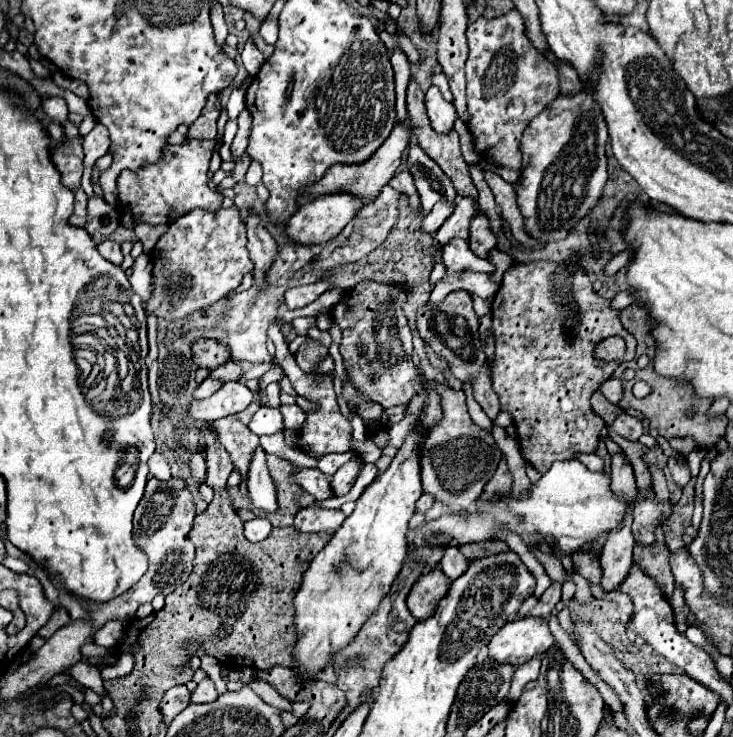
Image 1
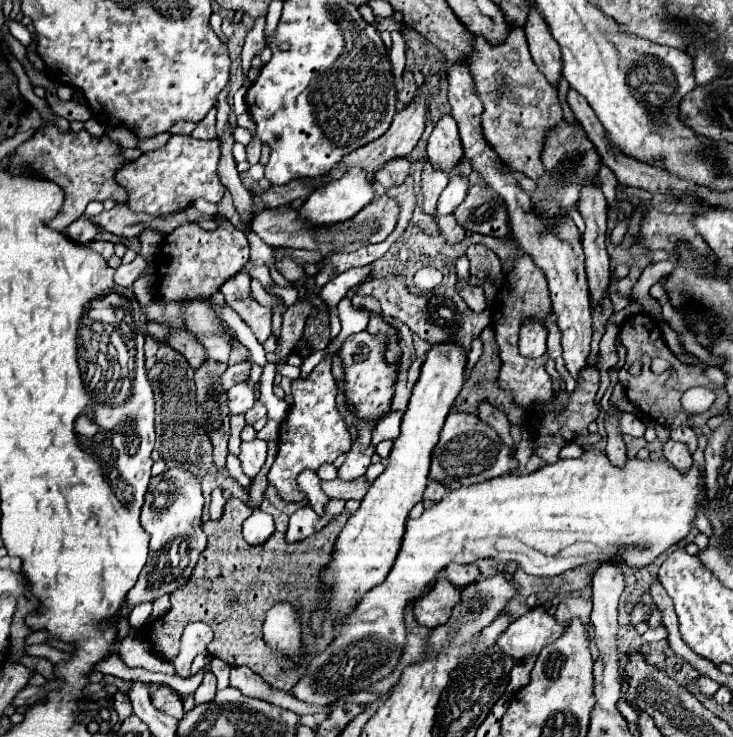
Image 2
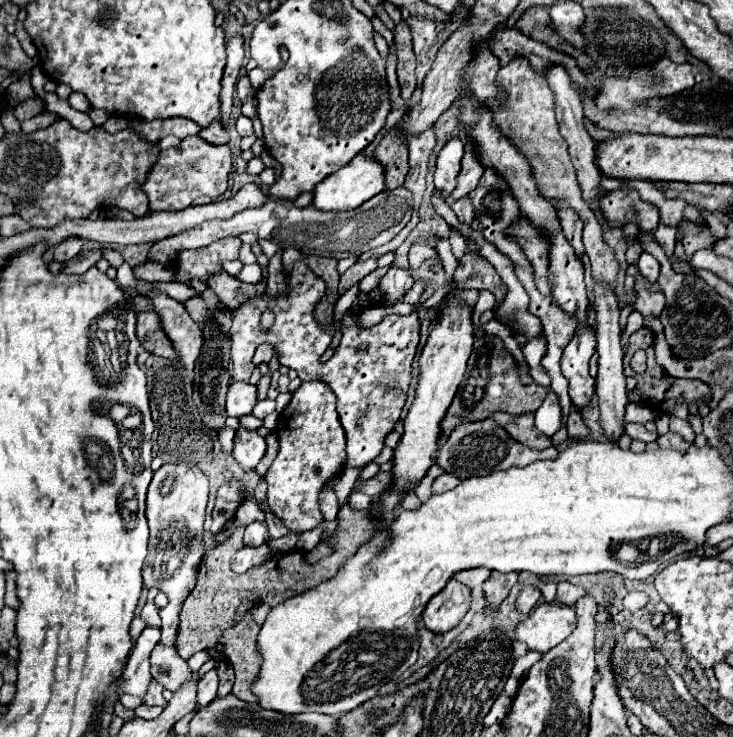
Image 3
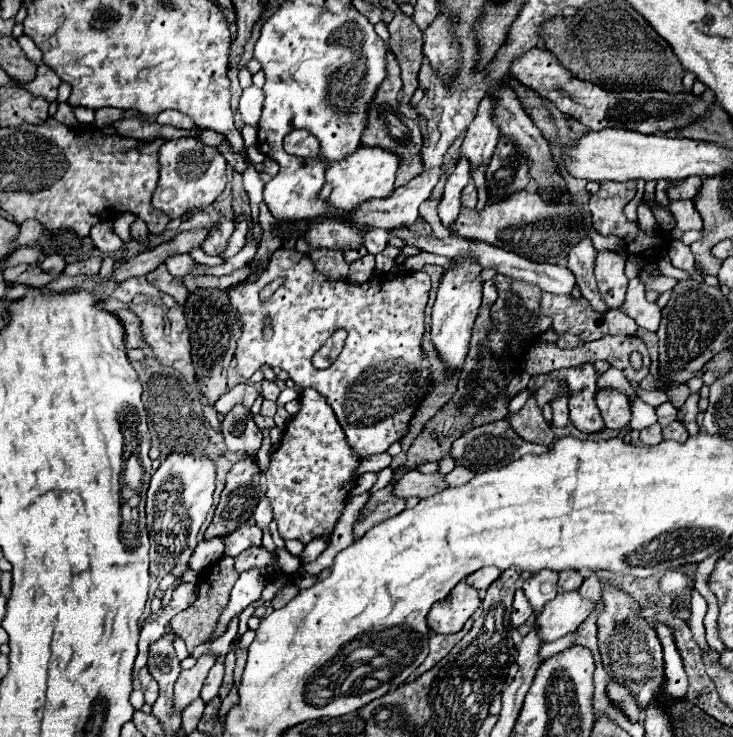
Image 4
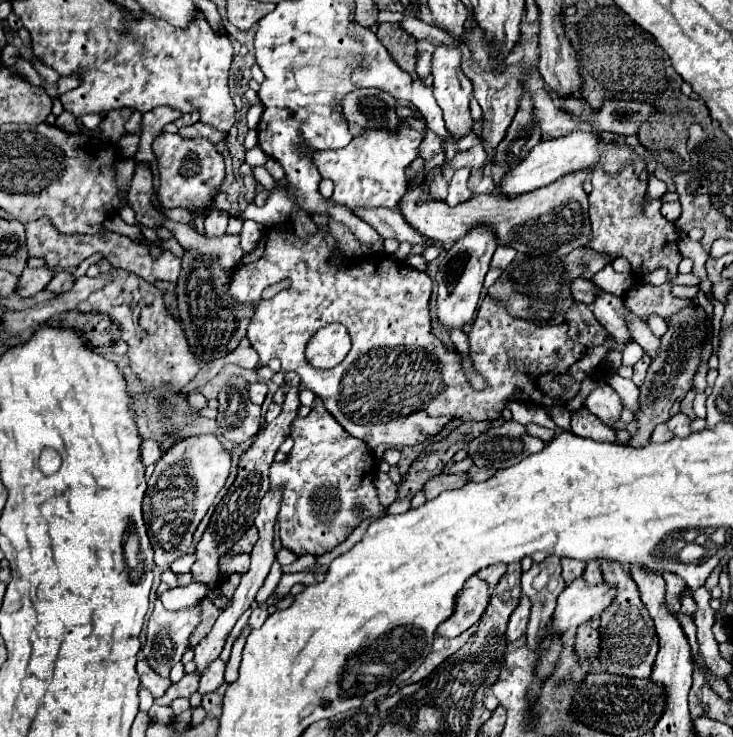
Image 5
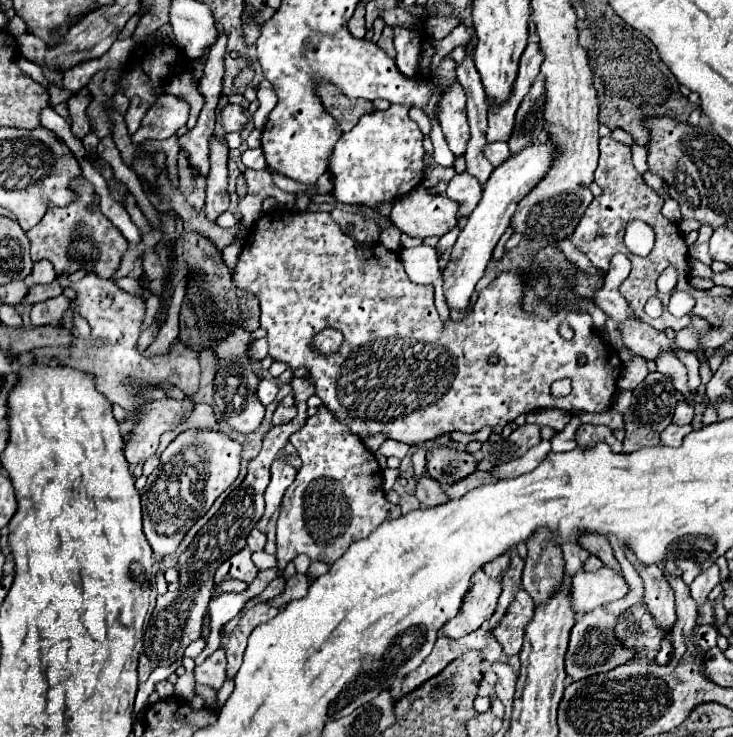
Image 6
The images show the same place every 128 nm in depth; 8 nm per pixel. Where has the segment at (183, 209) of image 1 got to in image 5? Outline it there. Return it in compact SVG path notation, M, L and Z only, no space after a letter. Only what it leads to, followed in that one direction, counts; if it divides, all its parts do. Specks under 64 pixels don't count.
M164 132L152 144L152 150L158 160L160 172L160 188L158 202L162 208L186 208L192 212L200 212L208 206L216 192L220 192L224 184L224 158L216 152L214 144L204 138L186 140L180 134Z

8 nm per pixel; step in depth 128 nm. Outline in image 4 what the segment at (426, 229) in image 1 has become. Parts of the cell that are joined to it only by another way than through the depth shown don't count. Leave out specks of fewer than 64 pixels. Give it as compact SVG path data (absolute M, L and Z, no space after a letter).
M492 96L482 98L482 102L478 106L478 114L464 134L462 156L468 158L468 162L472 164L472 170L490 162L490 156L492 156L492 152L498 144L498 138L500 138L500 130L490 122L492 104L494 104Z

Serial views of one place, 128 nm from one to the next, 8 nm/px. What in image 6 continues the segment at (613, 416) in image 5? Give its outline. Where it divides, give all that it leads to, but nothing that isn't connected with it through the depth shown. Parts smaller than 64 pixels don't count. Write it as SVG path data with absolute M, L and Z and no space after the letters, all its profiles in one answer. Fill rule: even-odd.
M278 208L264 214L252 226L234 268L232 282L236 288L260 298L260 328L266 330L270 356L288 364L290 370L306 368L314 384L314 394L338 422L346 424L350 432L362 440L384 434L386 438L420 446L454 430L472 434L484 426L506 426L510 420L516 420L516 416L540 408L560 408L566 412L606 412L612 408L622 366L618 354L608 352L602 338L594 336L588 314L560 310L548 320L526 314L520 308L524 280L516 272L500 274L478 294L476 306L462 320L444 324L434 308L434 288L410 282L396 252L380 244L358 246L340 230L330 212L300 214ZM563 320L568 320L574 330L572 340L564 340L558 332ZM328 326L342 330L344 344L338 354L332 356L312 354L312 336ZM490 356L498 356L498 362L490 364ZM580 356L586 356L584 366L578 364ZM558 378L572 380L572 392L564 398L556 398L550 392L552 382Z

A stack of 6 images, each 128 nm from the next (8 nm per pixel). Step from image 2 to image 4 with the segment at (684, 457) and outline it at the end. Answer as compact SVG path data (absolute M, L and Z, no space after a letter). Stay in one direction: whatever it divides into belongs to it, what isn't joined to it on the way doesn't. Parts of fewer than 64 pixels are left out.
M674 420L670 426L666 426L662 434L664 434L664 440L676 440L676 442L688 440L688 432L680 420Z

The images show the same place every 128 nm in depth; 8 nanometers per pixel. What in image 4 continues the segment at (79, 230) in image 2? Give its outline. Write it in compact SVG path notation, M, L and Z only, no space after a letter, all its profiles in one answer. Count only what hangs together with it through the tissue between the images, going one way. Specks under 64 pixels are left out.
M50 254L50 256L46 256L46 258L40 262L40 266L42 266L42 270L46 270L46 272L58 274L58 272L64 270L64 266L66 266L66 258L60 256L60 254Z

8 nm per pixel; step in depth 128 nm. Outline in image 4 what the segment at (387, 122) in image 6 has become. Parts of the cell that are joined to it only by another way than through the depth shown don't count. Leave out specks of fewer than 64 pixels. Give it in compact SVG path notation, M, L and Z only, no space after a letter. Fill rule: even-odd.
M292 130L284 138L284 148L288 154L302 158L320 158L318 140L312 134L308 134L306 130ZM360 146L352 156L342 160L340 164L334 164L332 168L328 168L326 182L332 184L332 192L326 202L334 208L348 210L368 198L386 198L394 190L396 170L398 170L398 160L396 160L396 156L392 156L392 152L384 152L382 148Z

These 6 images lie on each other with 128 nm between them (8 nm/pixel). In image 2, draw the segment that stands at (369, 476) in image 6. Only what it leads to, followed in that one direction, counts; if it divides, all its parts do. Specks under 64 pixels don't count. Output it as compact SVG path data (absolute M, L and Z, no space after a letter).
M328 354L316 368L314 378L296 378L292 380L292 396L294 404L288 412L288 418L280 426L280 442L278 456L268 472L268 482L276 486L278 494L290 502L302 500L304 492L296 486L296 476L304 468L318 470L324 462L334 462L340 454L352 448L352 438L348 434L348 426L338 414L336 408L336 380L330 370L332 356Z

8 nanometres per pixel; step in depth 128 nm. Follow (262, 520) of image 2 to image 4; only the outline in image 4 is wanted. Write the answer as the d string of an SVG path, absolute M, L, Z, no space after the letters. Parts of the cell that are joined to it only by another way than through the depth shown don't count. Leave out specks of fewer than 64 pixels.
M244 524L236 532L228 534L224 554L238 556L242 550L250 546L260 546L260 544L262 544L262 530L256 524Z

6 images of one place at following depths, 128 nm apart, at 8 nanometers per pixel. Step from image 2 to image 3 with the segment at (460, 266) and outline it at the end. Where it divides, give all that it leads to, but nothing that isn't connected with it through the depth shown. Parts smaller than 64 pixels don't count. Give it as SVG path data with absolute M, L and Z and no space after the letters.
M452 232L452 234L450 234L450 244L452 244L452 252L454 252L456 260L460 260L460 258L464 256L464 252L466 252L466 242L464 242L464 238L462 238L460 234Z

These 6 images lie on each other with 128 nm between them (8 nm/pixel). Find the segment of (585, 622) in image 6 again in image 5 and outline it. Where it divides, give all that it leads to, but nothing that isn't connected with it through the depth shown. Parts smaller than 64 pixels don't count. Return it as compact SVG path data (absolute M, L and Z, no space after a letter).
M588 620L586 624L582 624L576 632L576 652L580 656L580 660L596 658L598 652L598 620Z

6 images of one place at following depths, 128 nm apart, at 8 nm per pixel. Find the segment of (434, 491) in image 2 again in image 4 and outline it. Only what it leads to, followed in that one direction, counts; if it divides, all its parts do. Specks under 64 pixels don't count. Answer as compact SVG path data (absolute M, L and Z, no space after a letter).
M456 466L450 474L446 474L444 476L444 480L446 480L446 484L448 486L462 486L462 484L466 484L470 478L474 476L474 472L470 470L470 468L464 468L464 466Z

